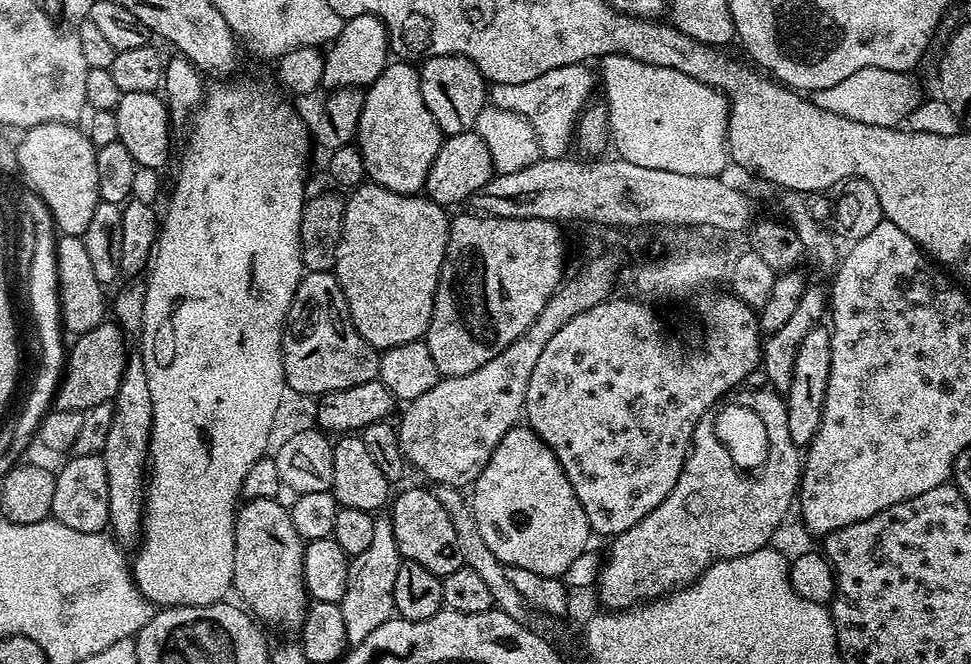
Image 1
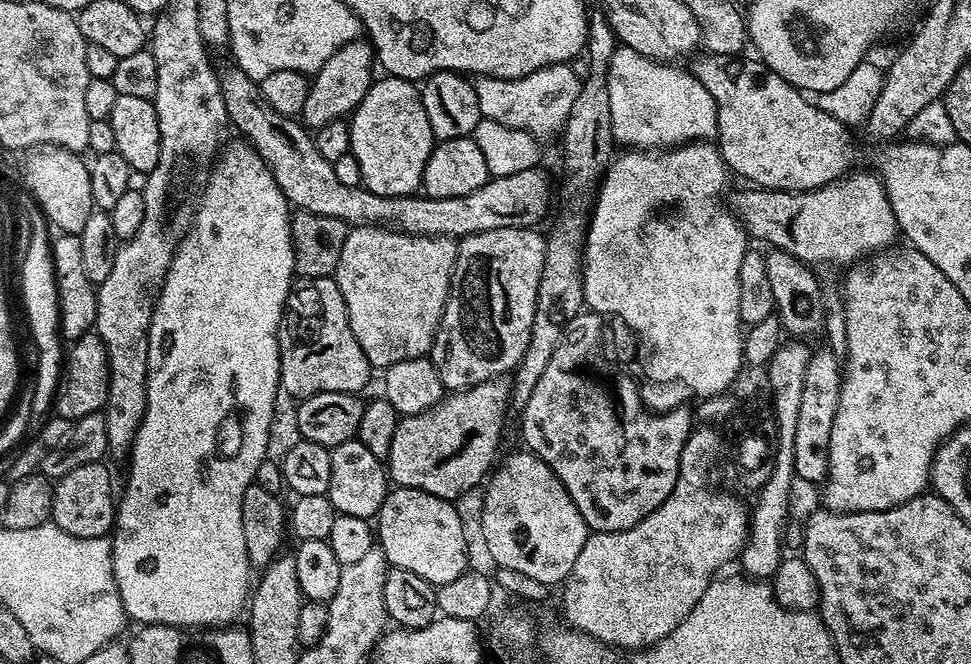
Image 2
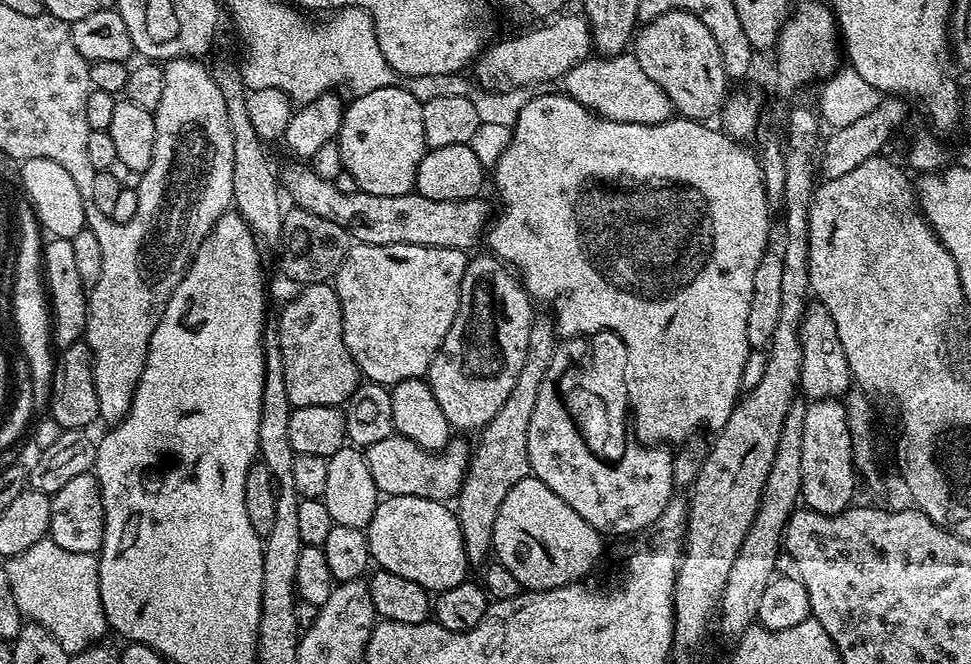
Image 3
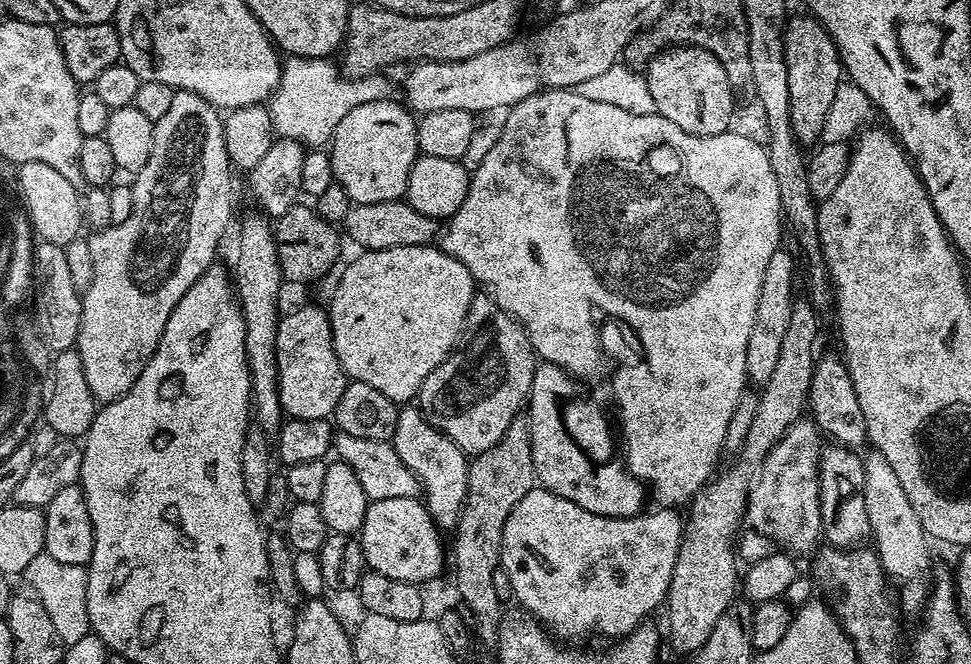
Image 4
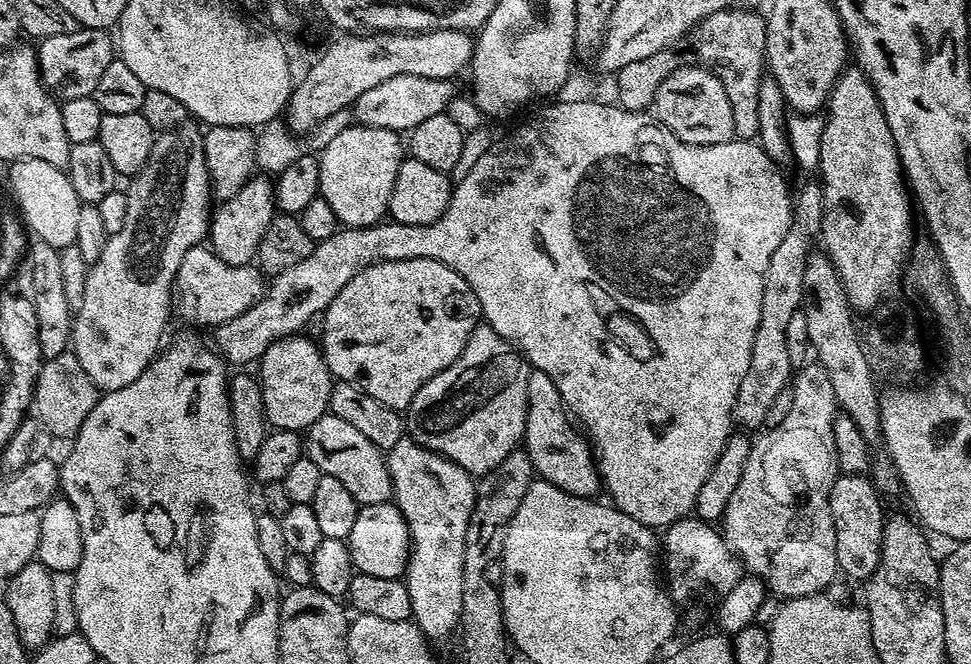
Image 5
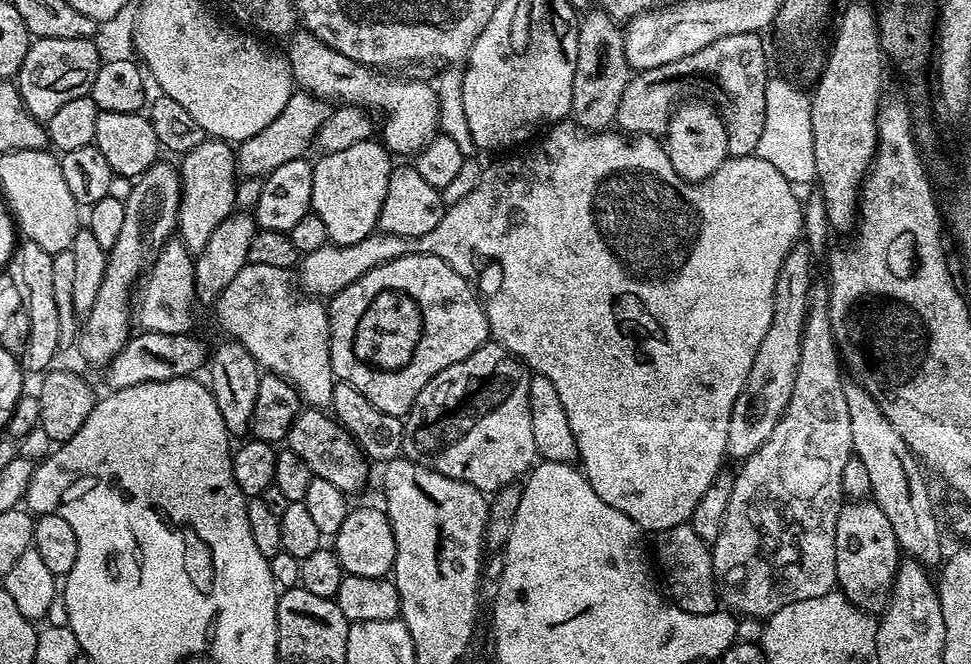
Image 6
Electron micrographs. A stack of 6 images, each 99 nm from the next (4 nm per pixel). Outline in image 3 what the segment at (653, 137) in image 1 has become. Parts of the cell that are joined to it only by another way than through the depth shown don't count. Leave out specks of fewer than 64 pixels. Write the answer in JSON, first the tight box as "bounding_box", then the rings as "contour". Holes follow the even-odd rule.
{"bounding_box":[562,54,673,124],"contour":[[[623,54],[608,59],[589,58],[575,64],[562,78],[563,91],[572,100],[606,120],[627,124],[661,124],[673,115],[666,94],[638,66],[635,55]]]}

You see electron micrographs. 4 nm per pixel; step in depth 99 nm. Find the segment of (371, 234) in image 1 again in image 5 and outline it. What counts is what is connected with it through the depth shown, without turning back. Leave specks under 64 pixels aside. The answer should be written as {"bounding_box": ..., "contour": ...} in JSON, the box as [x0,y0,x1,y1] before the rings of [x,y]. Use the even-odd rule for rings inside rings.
{"bounding_box":[322,258,474,410],"contour":[[[414,258],[371,264],[354,274],[322,313],[324,364],[337,381],[356,385],[387,408],[407,410],[414,394],[462,354],[474,327],[472,308],[474,312],[474,297],[468,283],[442,262]]]}

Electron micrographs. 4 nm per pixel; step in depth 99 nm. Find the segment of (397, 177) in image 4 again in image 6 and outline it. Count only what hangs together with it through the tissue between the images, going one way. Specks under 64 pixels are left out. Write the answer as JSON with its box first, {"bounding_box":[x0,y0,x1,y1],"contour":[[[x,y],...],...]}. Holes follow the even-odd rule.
{"bounding_box":[312,139,394,244],"contour":[[[379,139],[363,140],[346,146],[344,150],[330,152],[315,161],[314,194],[312,195],[312,212],[322,218],[326,226],[326,234],[333,244],[353,244],[362,238],[373,235],[380,223],[382,202],[386,198],[386,190],[390,186],[390,174],[394,167],[393,153],[384,147]]]}

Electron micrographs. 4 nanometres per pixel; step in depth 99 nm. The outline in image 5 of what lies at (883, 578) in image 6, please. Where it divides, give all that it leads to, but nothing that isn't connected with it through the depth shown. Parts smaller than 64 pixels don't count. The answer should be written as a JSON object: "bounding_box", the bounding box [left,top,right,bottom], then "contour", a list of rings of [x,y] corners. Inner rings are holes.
{"bounding_box":[830,475,886,582],"contour":[[[867,475],[836,477],[830,490],[830,514],[834,518],[836,566],[852,580],[867,582],[879,569],[886,513],[880,505],[881,493]]]}

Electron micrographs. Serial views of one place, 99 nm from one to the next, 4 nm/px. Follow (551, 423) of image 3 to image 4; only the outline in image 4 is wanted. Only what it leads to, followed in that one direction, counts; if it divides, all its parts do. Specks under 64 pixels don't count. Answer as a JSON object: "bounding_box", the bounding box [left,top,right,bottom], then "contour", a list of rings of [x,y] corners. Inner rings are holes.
{"bounding_box":[526,398,646,518],"contour":[[[545,398],[533,400],[527,405],[526,419],[539,487],[566,498],[566,502],[574,502],[574,506],[582,510],[590,510],[590,514],[595,516],[626,518],[641,515],[645,507],[644,496],[646,500],[645,485],[641,484],[627,467],[620,466],[620,469],[616,469],[615,466],[597,466],[589,461],[587,454],[567,433],[561,416],[562,408],[554,408],[553,403]]]}

